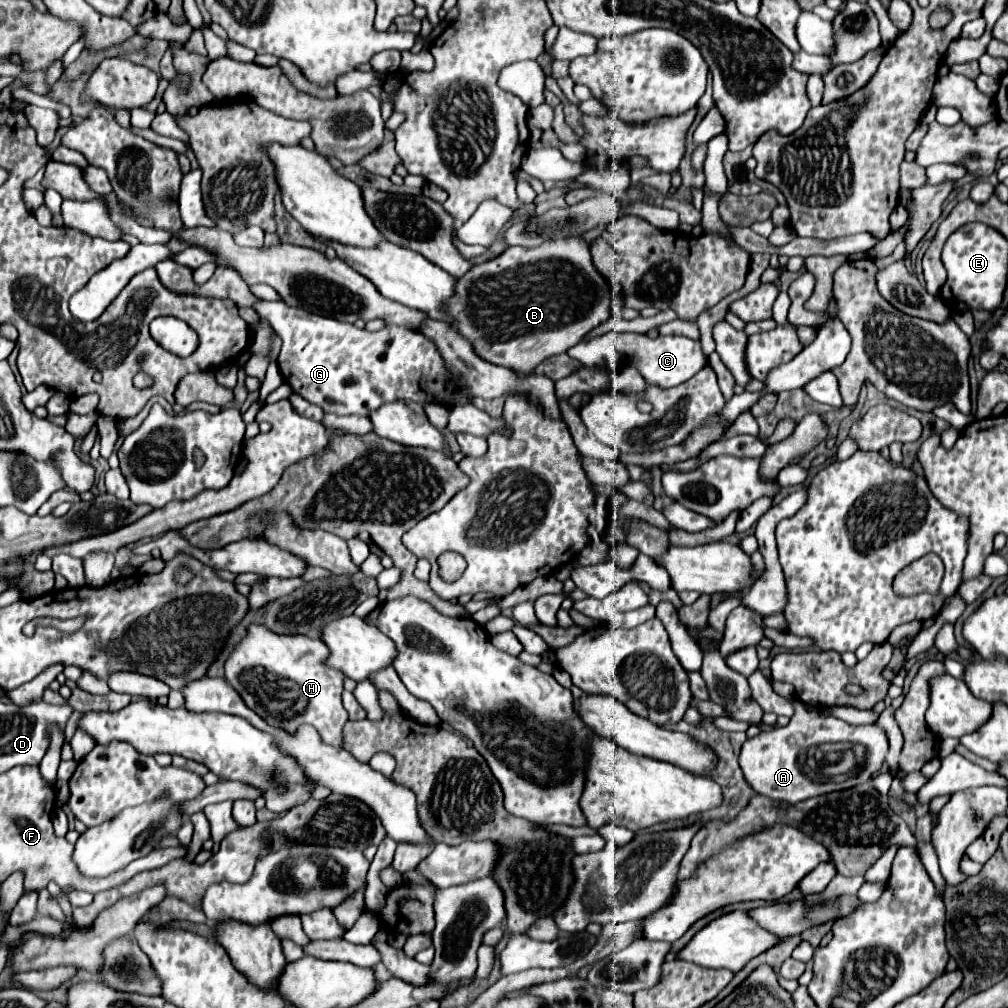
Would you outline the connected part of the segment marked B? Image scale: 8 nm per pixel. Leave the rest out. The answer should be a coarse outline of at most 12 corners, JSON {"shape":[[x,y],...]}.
{"shape":[[580,237],[508,247],[446,301],[530,375],[622,305]]}

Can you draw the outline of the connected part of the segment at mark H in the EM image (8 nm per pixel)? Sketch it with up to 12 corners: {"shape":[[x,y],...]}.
{"shape":[[250,623],[226,681],[274,727],[342,747],[328,647]]}

